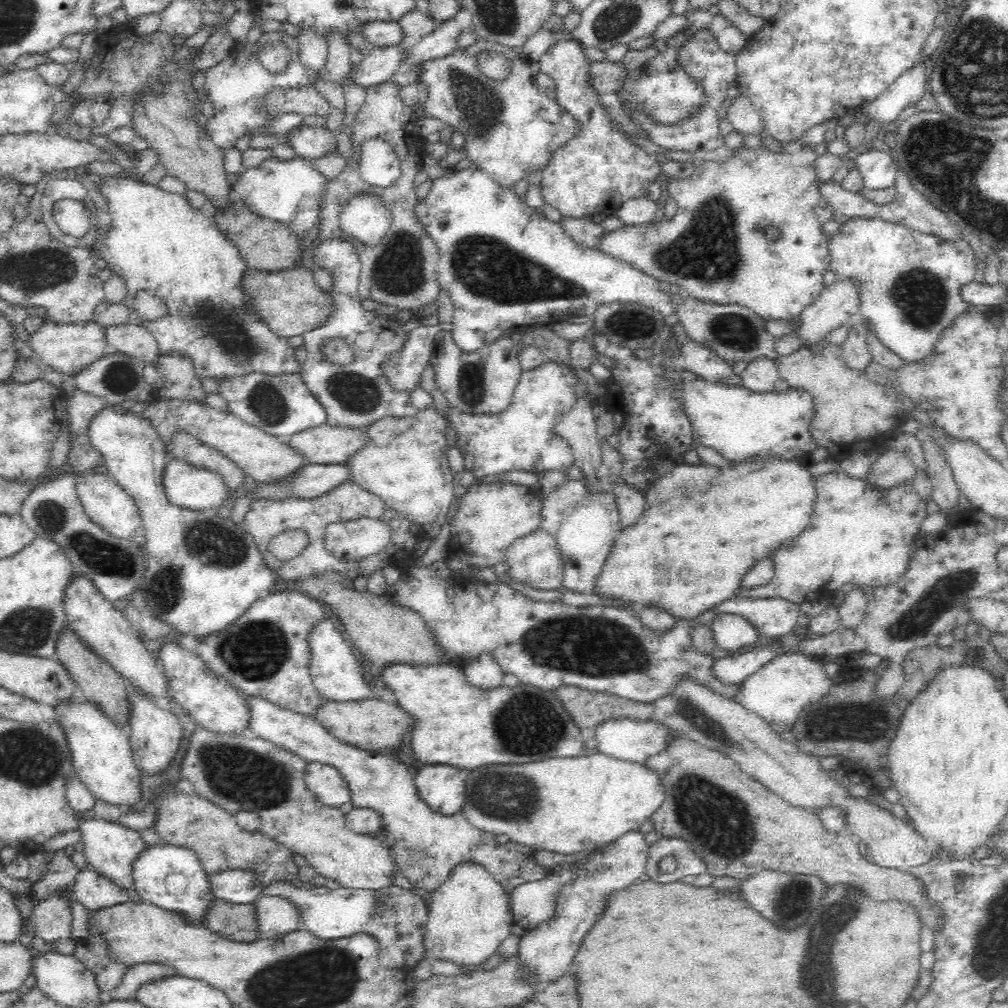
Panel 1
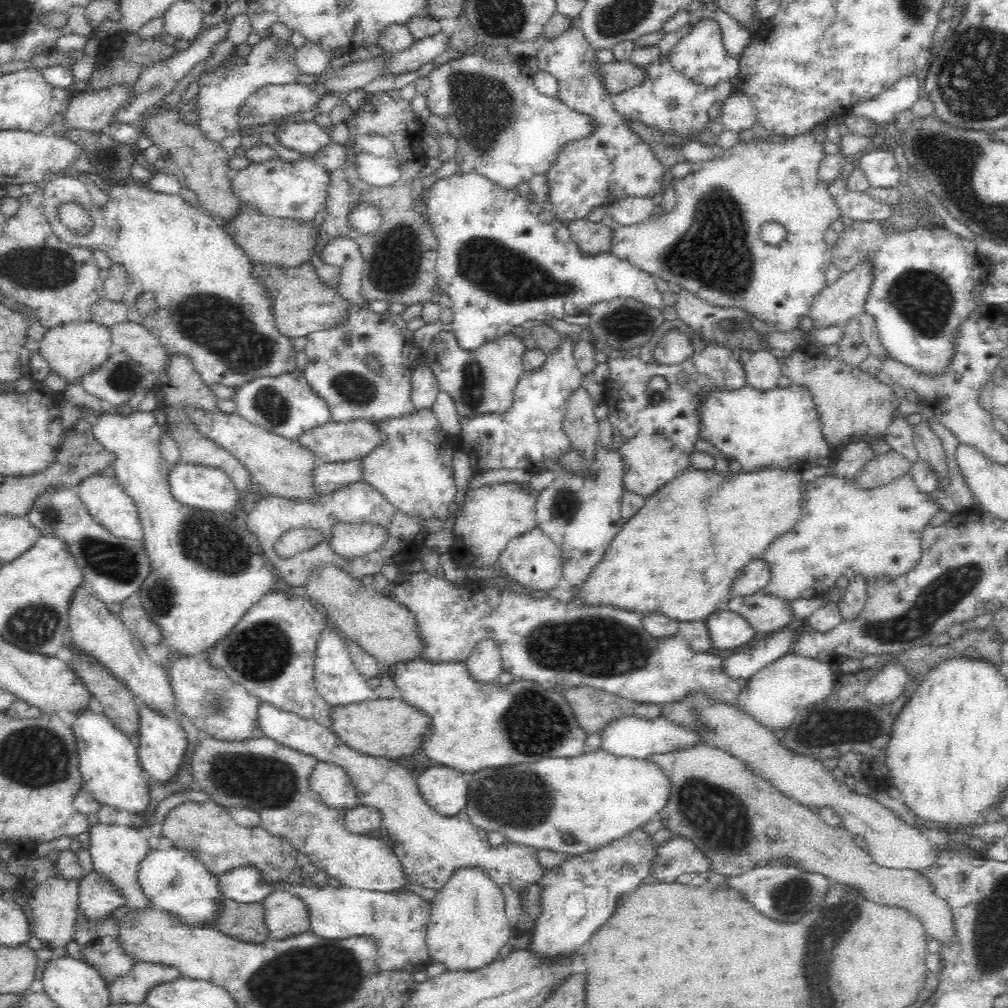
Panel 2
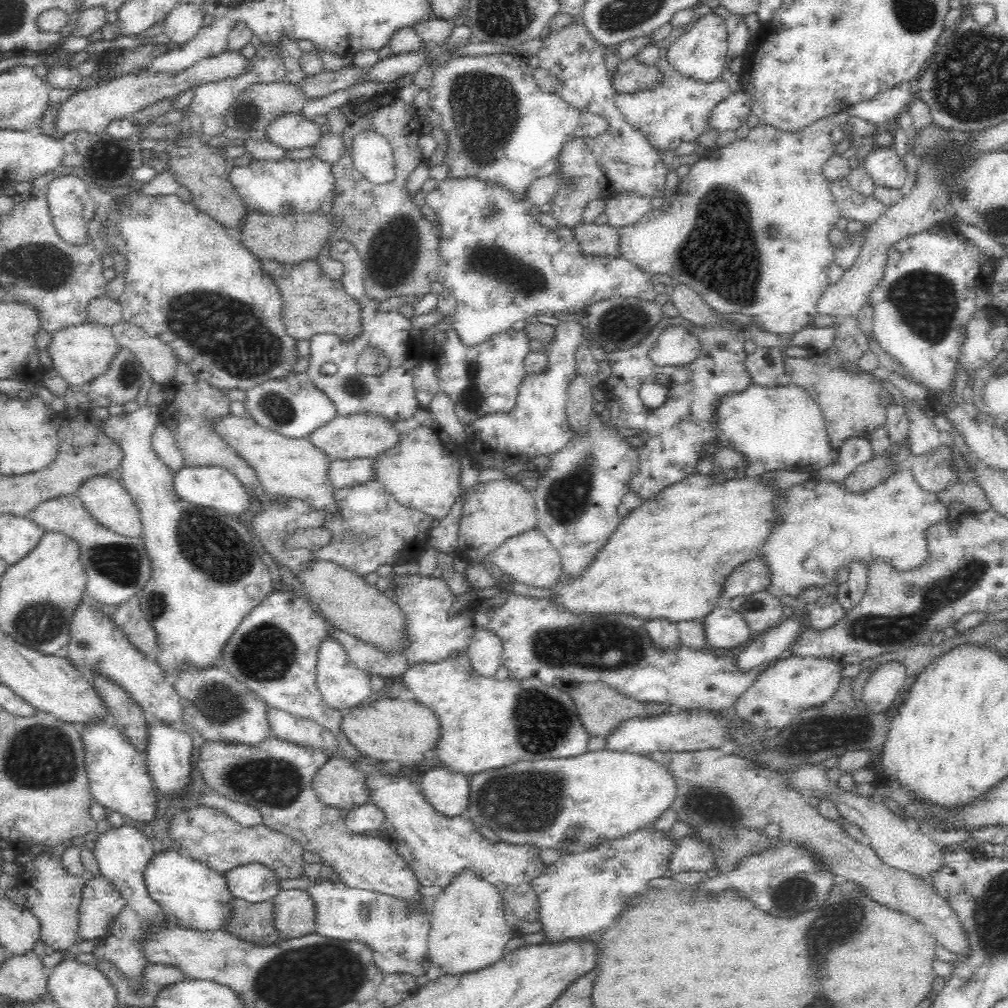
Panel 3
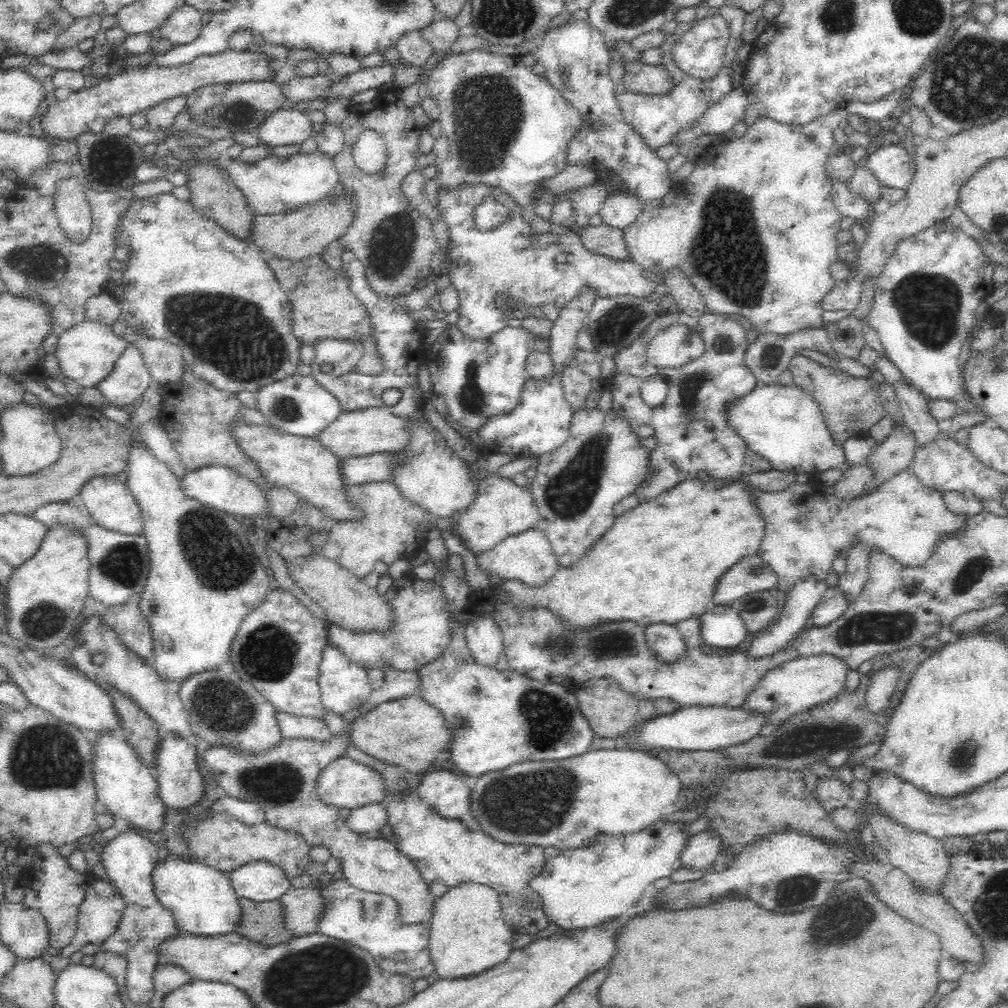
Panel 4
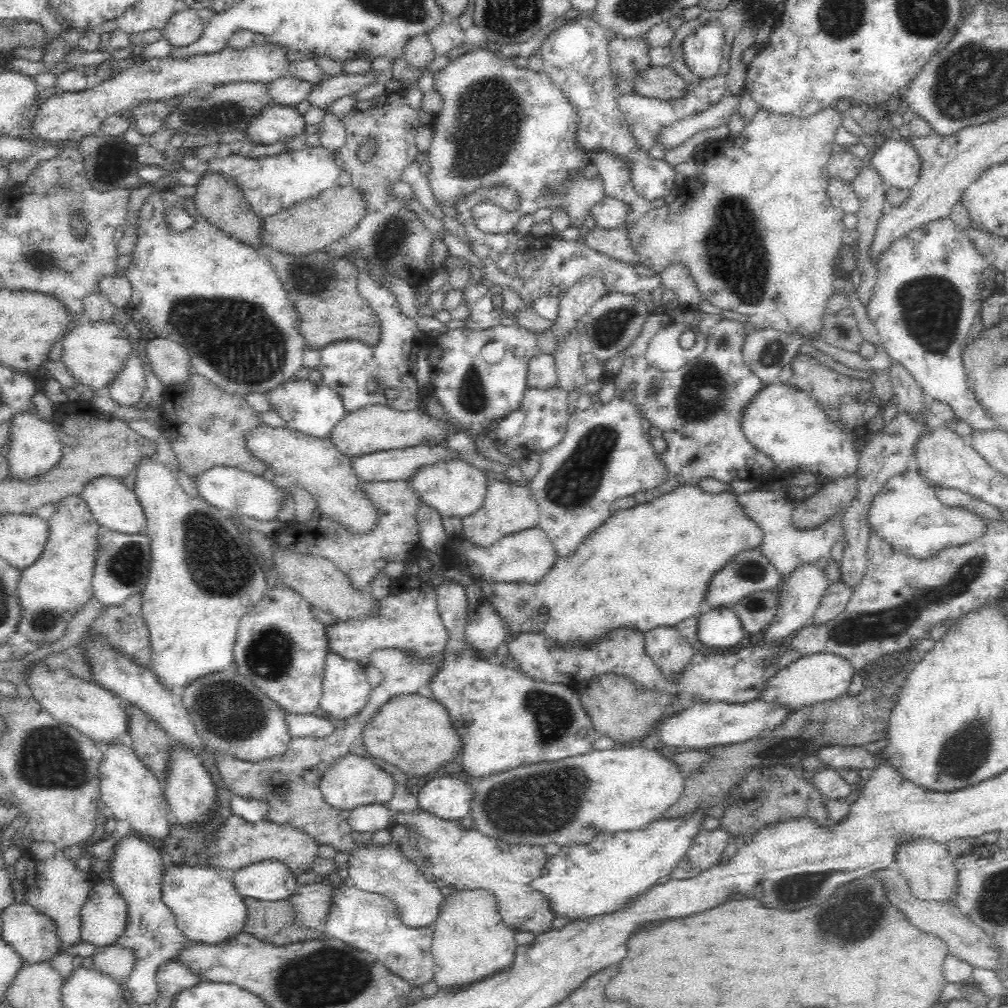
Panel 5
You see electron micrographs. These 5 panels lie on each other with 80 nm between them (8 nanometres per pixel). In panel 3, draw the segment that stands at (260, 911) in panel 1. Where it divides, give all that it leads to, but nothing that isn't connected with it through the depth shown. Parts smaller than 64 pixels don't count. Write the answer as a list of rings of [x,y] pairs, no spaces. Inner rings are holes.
[[[282,890],[272,903],[276,905],[274,910],[274,921],[280,933],[284,938],[300,938],[306,934],[314,934],[316,932],[316,901],[313,896],[306,890]]]

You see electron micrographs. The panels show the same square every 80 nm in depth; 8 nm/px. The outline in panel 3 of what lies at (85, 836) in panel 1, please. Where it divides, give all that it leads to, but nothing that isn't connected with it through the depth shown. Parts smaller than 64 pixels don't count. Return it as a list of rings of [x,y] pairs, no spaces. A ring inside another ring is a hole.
[[[129,822],[119,828],[109,827],[105,832],[100,833],[93,854],[97,860],[100,874],[114,885],[114,889],[118,890],[118,893],[126,900],[126,906],[118,914],[113,931],[102,940],[96,941],[92,954],[95,959],[104,957],[116,964],[120,972],[124,973],[129,980],[132,993],[141,995],[146,966],[150,963],[144,953],[144,942],[150,934],[166,930],[172,921],[162,906],[149,896],[149,888],[146,887],[146,881],[144,881],[146,868],[155,856],[152,842]]]

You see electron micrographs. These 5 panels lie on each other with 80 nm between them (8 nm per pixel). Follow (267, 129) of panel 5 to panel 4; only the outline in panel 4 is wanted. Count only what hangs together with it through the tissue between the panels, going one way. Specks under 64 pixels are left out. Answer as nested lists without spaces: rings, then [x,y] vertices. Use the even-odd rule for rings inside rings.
[[[294,107],[271,110],[256,127],[260,143],[270,147],[301,145],[313,135],[308,113]]]

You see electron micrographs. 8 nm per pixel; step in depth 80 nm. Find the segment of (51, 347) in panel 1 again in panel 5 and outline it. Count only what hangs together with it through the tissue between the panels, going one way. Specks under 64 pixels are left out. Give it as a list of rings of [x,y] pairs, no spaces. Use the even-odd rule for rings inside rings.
[[[84,319],[73,326],[64,336],[64,354],[62,362],[74,376],[78,383],[87,386],[92,392],[102,390],[112,384],[124,364],[132,354],[132,344],[125,337],[120,336],[121,328],[108,321],[85,321]]]

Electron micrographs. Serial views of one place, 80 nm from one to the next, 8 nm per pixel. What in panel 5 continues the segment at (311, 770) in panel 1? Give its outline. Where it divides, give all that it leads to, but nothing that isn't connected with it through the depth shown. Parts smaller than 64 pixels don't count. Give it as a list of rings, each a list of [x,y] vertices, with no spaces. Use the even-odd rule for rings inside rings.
[[[353,750],[340,756],[330,765],[320,780],[320,790],[324,800],[336,810],[354,810],[362,805],[385,805],[396,794],[397,784],[394,776],[384,772],[372,762],[372,757],[362,750]]]

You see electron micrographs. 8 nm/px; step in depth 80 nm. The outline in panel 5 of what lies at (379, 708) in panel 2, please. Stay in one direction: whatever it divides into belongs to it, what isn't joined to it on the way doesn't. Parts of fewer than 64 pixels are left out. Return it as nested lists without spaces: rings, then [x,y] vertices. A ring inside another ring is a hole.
[[[400,694],[388,699],[362,730],[360,750],[382,758],[408,776],[428,776],[462,757],[464,737],[454,730],[448,709],[438,699],[418,694]]]

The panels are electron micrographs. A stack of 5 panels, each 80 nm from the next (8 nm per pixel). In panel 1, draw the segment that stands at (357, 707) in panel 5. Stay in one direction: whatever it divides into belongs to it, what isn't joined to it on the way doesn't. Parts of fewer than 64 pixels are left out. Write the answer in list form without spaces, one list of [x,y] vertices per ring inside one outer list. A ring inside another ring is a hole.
[[[325,618],[313,629],[311,648],[313,648],[313,658],[310,662],[311,678],[320,696],[332,702],[352,702],[372,698],[372,690],[360,673],[356,656],[352,654],[354,648],[344,637],[344,633],[338,631],[330,620]]]

